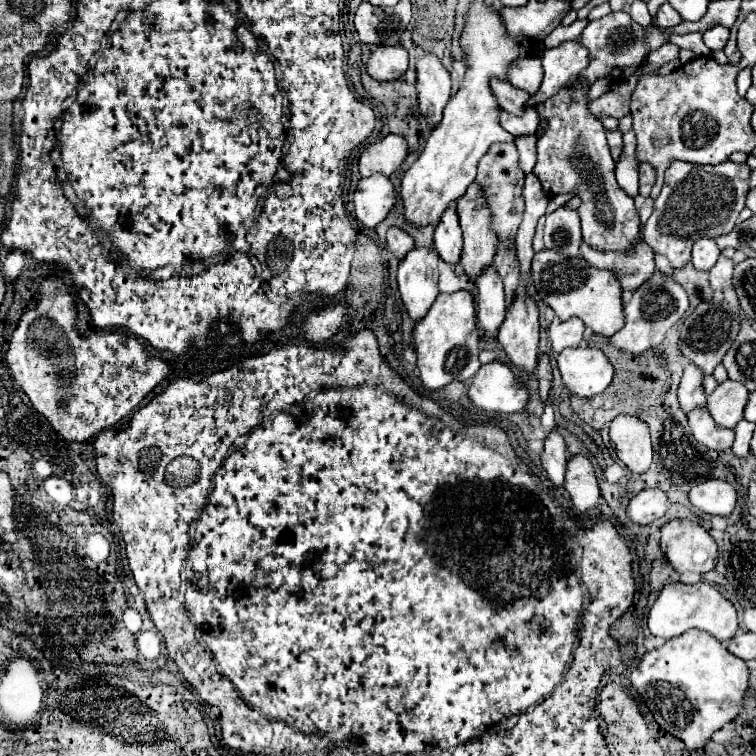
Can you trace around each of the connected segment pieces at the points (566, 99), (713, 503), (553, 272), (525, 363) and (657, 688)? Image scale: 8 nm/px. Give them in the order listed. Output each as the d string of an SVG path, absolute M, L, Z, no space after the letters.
M588 86L578 90L562 88L556 96L538 106L540 118L548 120L544 136L538 138L538 160L534 174L542 182L544 192L568 194L576 192L582 200L578 214L582 222L584 242L596 250L632 250L640 238L640 218L634 208L634 200L618 186L614 178L614 160L606 144L606 130L600 120L588 112L586 102Z
M706 480L688 492L690 504L704 514L730 516L736 506L736 490L724 480Z
M542 250L534 254L532 280L544 304L550 306L560 320L570 320L576 316L586 328L604 338L614 336L624 326L620 284L610 270L594 270L582 258L570 260L552 250Z
M518 296L508 306L496 340L512 366L534 374L538 364L538 308L534 300Z
M688 630L682 636L666 640L664 646L646 652L628 678L632 688L648 704L660 728L680 738L688 748L702 748L710 740L712 732L720 730L726 722L734 720L740 712L740 700L744 698L744 692L748 688L748 668L744 660L732 656L722 642L702 630Z

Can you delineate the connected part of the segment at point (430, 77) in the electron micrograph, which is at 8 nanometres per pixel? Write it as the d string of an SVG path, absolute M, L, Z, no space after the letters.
M424 54L416 62L416 72L420 112L428 124L436 126L442 120L442 112L450 100L450 74L434 54Z

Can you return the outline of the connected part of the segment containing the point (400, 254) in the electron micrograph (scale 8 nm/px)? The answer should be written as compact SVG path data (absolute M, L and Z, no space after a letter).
M390 228L388 232L386 232L386 246L388 246L388 250L396 256L396 258L404 258L412 248L414 248L414 242L412 242L412 238L406 234L406 232L402 232L402 230L398 230L398 228Z

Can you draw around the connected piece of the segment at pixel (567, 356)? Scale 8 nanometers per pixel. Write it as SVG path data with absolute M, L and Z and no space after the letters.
M568 348L556 358L564 386L570 394L592 398L612 382L612 366L598 348Z

